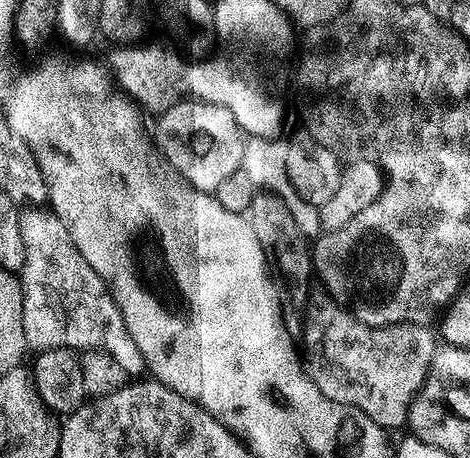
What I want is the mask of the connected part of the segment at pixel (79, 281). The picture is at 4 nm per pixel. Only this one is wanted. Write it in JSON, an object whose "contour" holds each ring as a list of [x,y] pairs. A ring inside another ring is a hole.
{"contour":[[[28,206],[20,212],[20,234],[24,247],[24,261],[18,269],[18,291],[22,300],[25,345],[29,349],[36,348],[37,353],[47,352],[50,348],[105,352],[122,366],[128,378],[139,377],[145,371],[142,354],[134,346],[134,340],[130,338],[122,322],[120,311],[113,303],[112,293],[104,285],[104,279],[94,274],[90,262],[86,262],[86,258],[78,254],[78,246],[74,246],[66,225],[47,207]]]}

